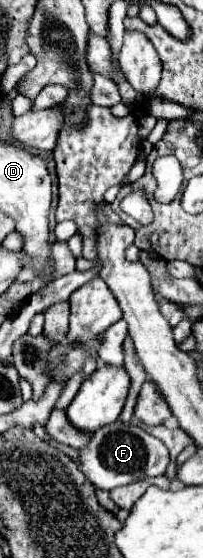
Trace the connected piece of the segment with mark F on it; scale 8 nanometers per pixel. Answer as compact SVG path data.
M122 421L98 429L88 441L88 445L82 447L78 453L80 453L80 471L96 489L106 489L106 491L120 485L128 485L132 481L140 481L144 477L164 475L170 463L168 449L162 441L148 435L138 425Z

